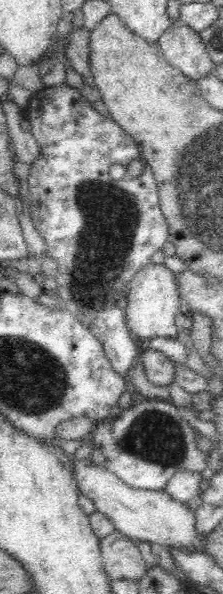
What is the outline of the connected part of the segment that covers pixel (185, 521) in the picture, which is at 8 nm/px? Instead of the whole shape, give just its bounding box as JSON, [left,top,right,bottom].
[73,458,205,550]

